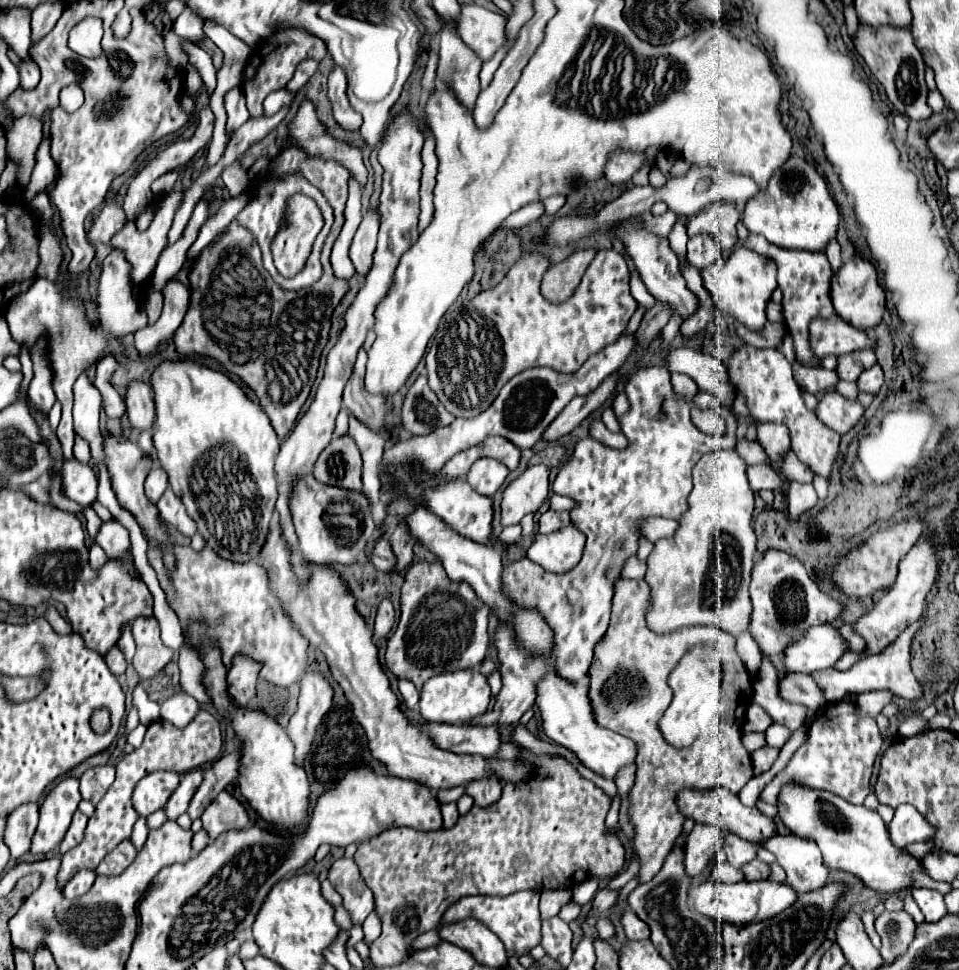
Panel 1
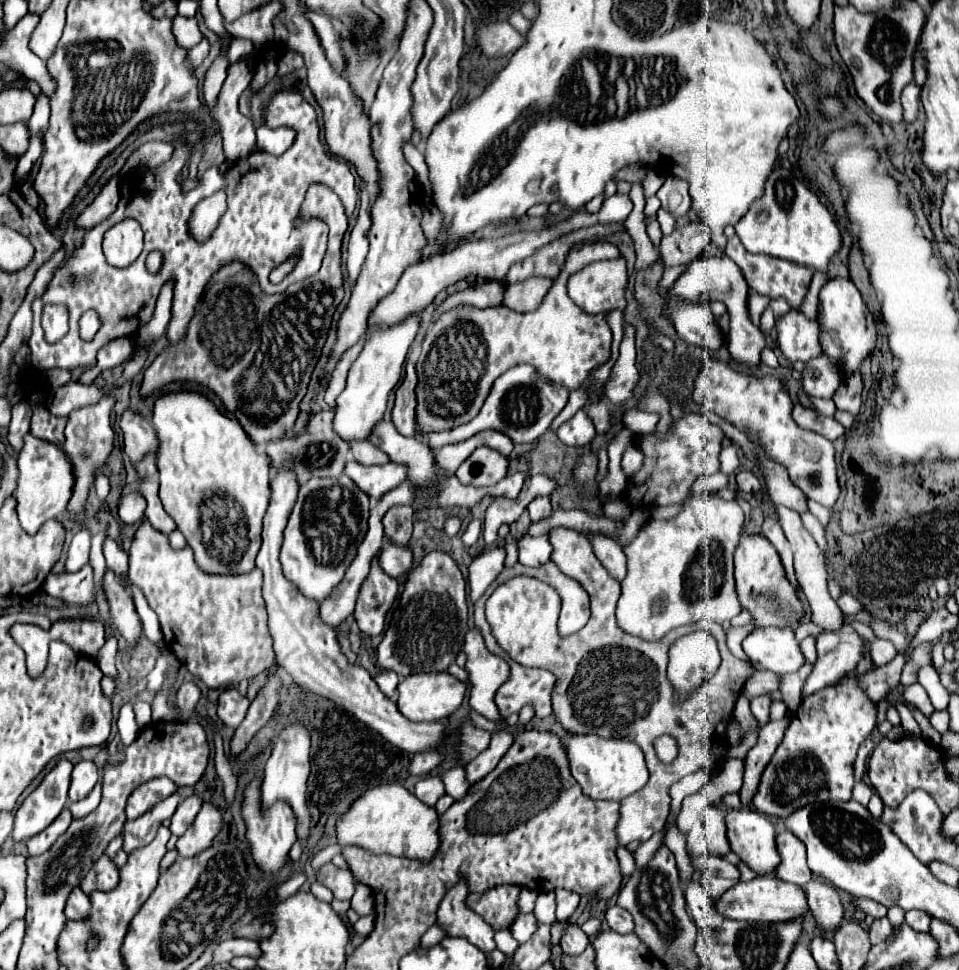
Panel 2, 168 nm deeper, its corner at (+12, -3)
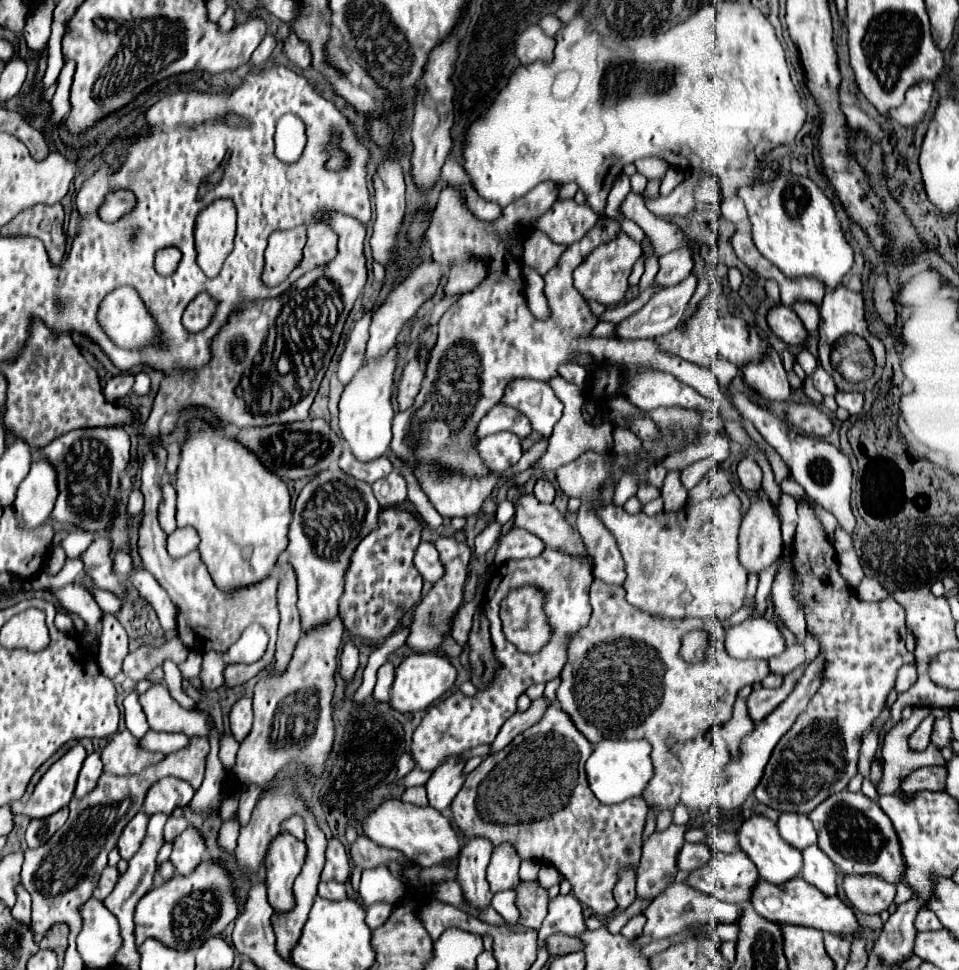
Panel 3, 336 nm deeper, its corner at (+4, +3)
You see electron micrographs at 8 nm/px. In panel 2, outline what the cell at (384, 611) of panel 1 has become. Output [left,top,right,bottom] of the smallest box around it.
[355,558,399,636]

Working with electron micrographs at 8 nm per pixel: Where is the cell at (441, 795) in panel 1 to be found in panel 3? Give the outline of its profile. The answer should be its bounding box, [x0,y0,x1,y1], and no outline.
[401,786,429,806]

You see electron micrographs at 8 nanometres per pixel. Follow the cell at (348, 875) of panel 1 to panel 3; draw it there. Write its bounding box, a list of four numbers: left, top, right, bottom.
[321,838,351,882]

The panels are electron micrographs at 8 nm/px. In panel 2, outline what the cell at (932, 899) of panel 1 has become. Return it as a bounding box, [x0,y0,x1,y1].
[905,910,931,932]

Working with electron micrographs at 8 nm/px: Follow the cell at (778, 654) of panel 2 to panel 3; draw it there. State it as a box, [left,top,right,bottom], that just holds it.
[725,618,785,660]

